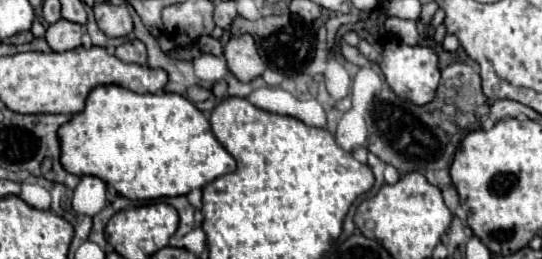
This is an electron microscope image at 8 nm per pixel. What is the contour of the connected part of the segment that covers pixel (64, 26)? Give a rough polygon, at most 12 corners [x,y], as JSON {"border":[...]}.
{"border":[[65,19],[47,27],[53,51],[81,47],[83,27]]}

